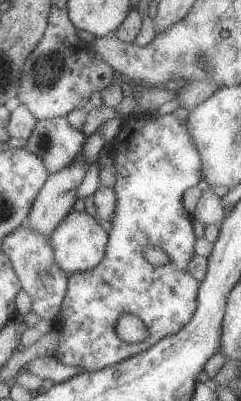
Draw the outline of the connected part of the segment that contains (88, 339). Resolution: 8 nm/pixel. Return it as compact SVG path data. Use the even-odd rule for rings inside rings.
M164 114L123 120L120 131L115 137L119 143L129 143L129 159L115 158L117 183L114 187L118 195L115 215L108 225L110 233L105 259L95 269L74 274L68 285L68 292L60 313L61 324L58 330L61 343L57 356L65 365L81 367L83 372L101 371L126 359L131 359L144 351L150 350L158 341L185 329L198 310L200 281L189 271L189 263L196 256L196 243L199 238L195 229L195 218L185 209L183 197L185 192L203 180L203 161L201 153L189 135L189 123L177 115ZM145 247L160 247L166 252L169 263L164 266L151 265L145 259ZM123 314L141 317L149 329L147 341L141 344L130 344L119 337L117 323Z

